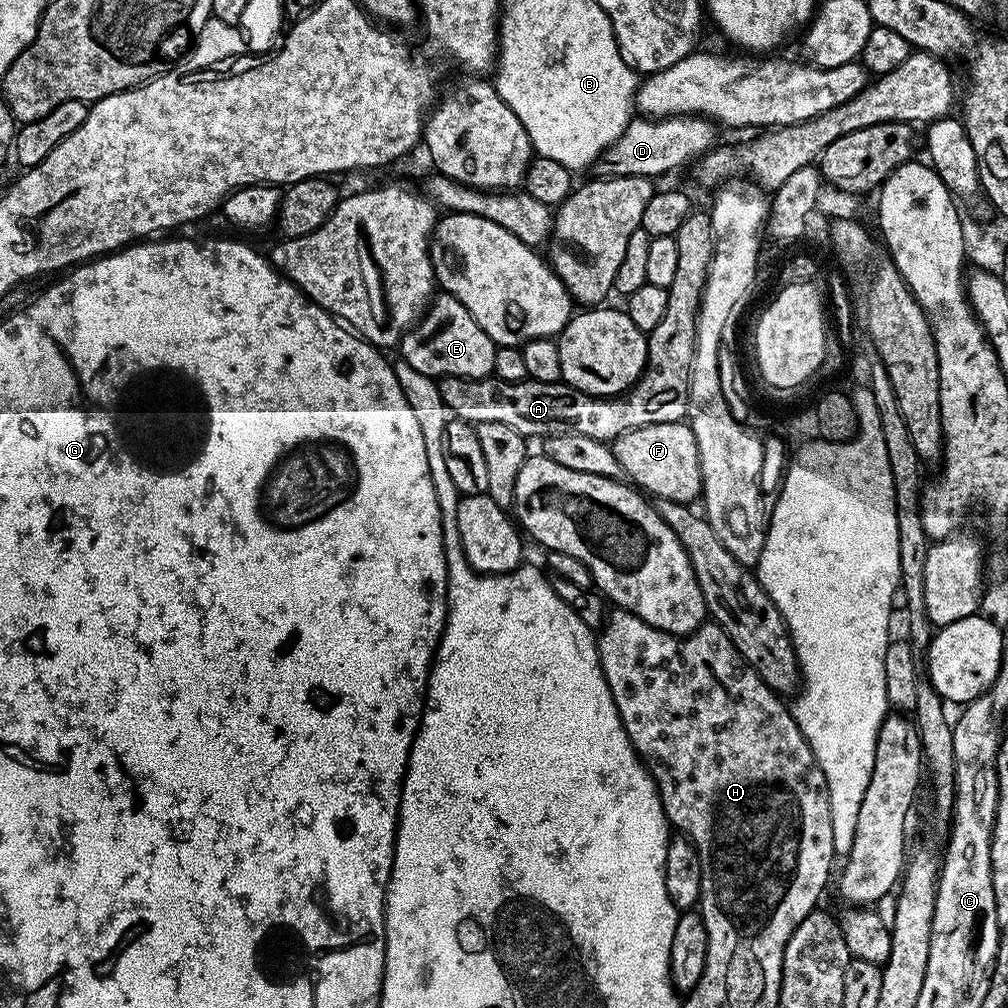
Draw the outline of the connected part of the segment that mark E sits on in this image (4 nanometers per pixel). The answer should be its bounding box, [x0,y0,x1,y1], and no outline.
[399,292,497,380]

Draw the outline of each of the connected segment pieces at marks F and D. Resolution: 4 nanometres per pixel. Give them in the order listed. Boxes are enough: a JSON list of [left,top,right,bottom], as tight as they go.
[[610,422,701,505],[596,116,717,178]]

